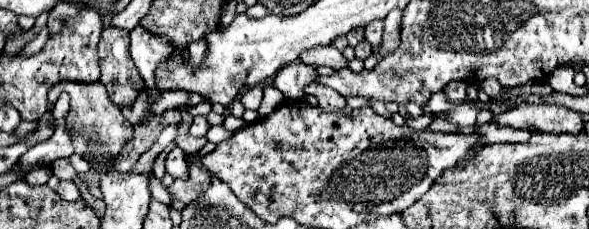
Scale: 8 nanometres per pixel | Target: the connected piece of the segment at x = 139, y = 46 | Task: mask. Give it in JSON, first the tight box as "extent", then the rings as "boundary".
{"extent":[129,25,187,91],"boundary":[[[141,25],[131,31],[129,51],[135,61],[135,67],[139,69],[141,77],[145,79],[145,83],[151,91],[157,91],[155,71],[157,71],[159,63],[167,61],[175,53],[187,57],[187,47],[181,47],[181,49],[171,47],[171,43],[167,43],[167,39],[163,39],[159,35],[151,35],[149,31],[143,31]]]}

